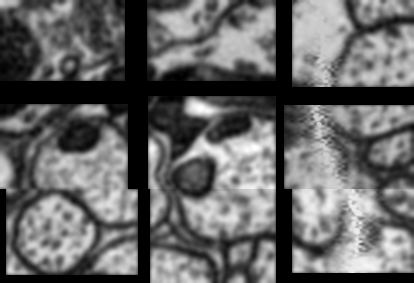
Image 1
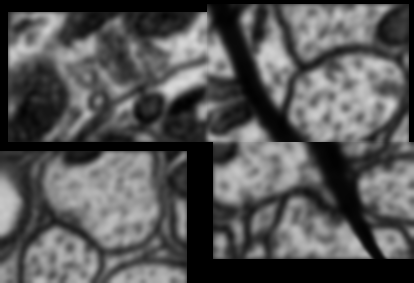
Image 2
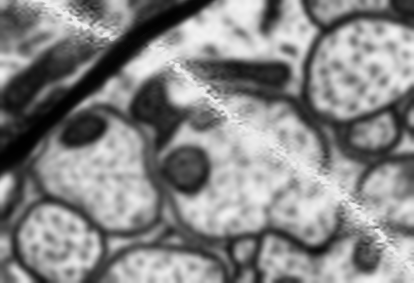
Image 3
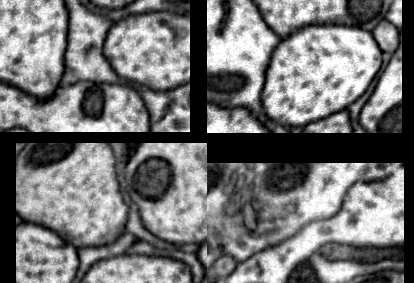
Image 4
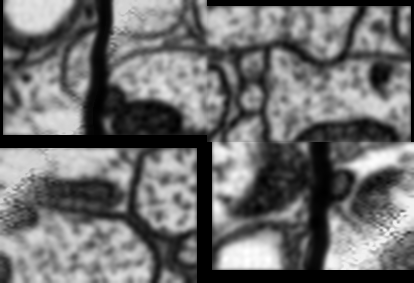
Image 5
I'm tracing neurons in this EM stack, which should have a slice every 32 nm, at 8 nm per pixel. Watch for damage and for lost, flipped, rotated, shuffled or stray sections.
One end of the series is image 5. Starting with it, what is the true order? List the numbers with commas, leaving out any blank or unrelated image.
5, 2, 1, 3, 4

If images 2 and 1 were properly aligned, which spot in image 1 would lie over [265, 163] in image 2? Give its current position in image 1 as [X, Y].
[238, 203]

